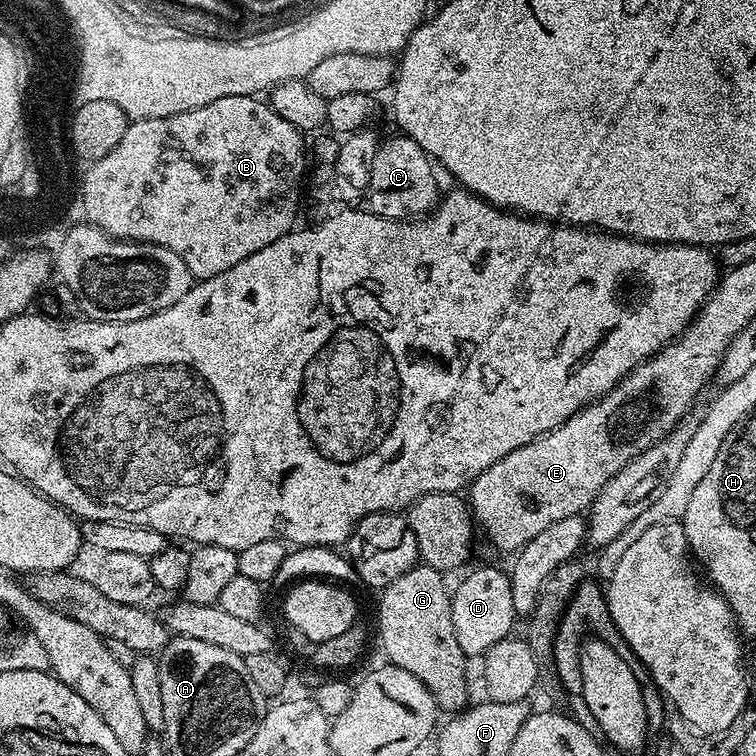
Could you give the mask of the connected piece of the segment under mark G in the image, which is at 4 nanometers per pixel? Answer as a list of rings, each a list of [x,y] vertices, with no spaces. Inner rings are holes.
[[[423,562],[417,563],[415,568],[406,570],[406,574],[402,574],[402,578],[398,578],[394,582],[390,582],[383,590],[379,593],[380,596],[380,613],[377,614],[376,620],[380,623],[380,644],[384,647],[384,652],[388,655],[386,658],[389,665],[396,665],[401,667],[402,670],[409,671],[415,678],[418,678],[422,682],[423,686],[426,686],[431,696],[434,697],[437,707],[444,713],[456,714],[463,711],[470,702],[468,700],[468,664],[469,661],[466,659],[462,646],[458,646],[458,638],[454,634],[454,618],[452,617],[452,598],[450,595],[450,588],[444,585],[446,580],[445,573],[439,572],[437,568],[431,568],[428,564]]]

